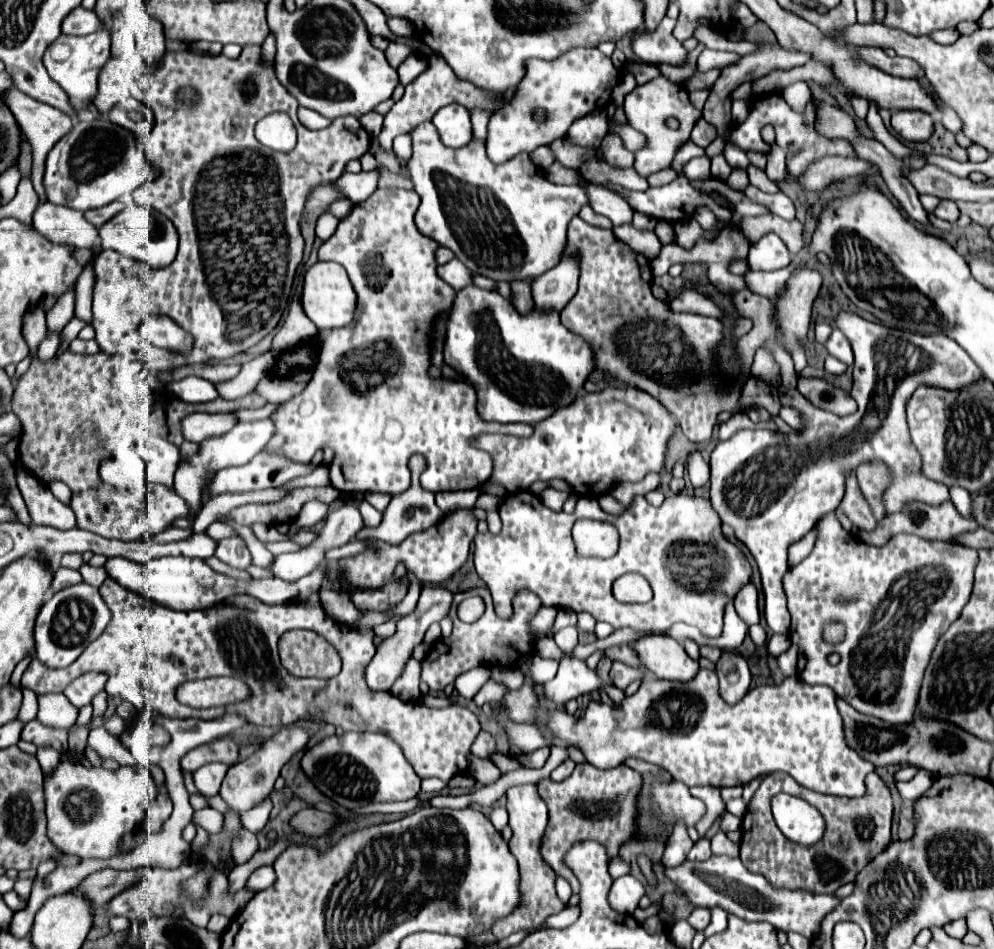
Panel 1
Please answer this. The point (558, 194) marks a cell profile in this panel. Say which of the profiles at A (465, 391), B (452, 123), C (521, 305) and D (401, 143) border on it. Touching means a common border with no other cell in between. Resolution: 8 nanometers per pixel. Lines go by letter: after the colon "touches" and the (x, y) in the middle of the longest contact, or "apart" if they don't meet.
A: touches (415, 224)
B: touches (443, 143)
C: touches (521, 279)
D: touches (411, 146)

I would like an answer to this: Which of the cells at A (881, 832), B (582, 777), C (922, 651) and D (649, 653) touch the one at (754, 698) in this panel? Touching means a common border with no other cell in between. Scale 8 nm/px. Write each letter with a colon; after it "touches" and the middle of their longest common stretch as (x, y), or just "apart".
A: touches (818, 792)
B: touches (603, 768)
C: touches (818, 684)
D: touches (672, 680)

